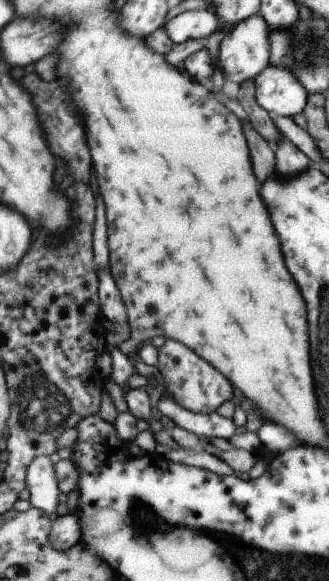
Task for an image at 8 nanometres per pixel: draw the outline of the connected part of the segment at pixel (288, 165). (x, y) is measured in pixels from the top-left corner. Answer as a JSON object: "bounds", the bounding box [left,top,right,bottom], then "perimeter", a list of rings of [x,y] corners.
{"bounds":[272,133,311,177],"perimeter":[[[282,133],[272,150],[275,152],[275,173],[280,177],[296,177],[311,165],[309,159]]]}

